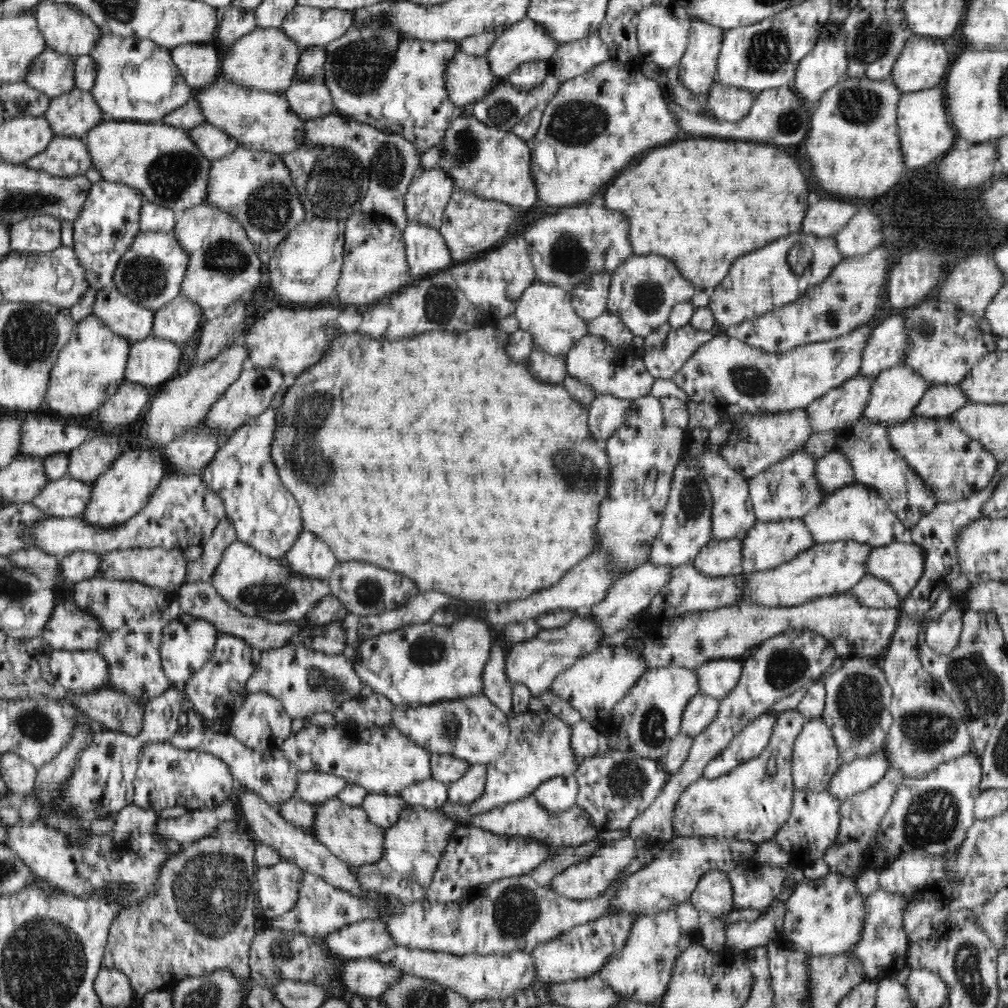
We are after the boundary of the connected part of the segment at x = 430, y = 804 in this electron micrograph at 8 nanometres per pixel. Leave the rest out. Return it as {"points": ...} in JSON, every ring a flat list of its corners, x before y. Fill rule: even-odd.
{"points":[[430,777,408,785,400,797,408,806,440,809,448,801,448,786]]}

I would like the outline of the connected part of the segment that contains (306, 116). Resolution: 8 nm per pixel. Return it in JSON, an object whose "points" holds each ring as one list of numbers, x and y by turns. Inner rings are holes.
{"points":[[294,79,284,92,289,108,303,121,335,113,331,93,324,81]]}

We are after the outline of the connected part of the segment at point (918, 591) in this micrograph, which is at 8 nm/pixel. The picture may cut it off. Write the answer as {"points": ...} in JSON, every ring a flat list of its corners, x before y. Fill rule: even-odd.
{"points":[[998,468,994,478,992,478,992,481,986,488,980,489,975,495,967,499,937,503,932,513,926,513,912,529,907,530,908,542,916,544,917,547,921,548,922,552,925,552,925,570,916,587,906,597,906,600,902,602,903,612,906,614,928,612,936,604,940,593,949,590,950,584,960,576,963,576,960,559,956,552,957,536,968,523,982,518,982,504,990,498,990,494,992,494,995,484,997,484,1001,476,1001,471]]}

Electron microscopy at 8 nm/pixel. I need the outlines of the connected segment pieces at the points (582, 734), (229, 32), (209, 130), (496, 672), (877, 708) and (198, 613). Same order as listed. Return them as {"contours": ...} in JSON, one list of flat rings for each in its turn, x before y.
{"contours":[[[582,719,579,723,572,726,572,749,578,762,585,758,598,755,604,748,608,748,606,735,600,733,601,726,593,721]],[[226,6,220,11,216,45,234,45,242,36,257,28,255,11,244,11,235,6]],[[206,122,188,129,188,133,200,153,210,161,220,160,240,146,232,136]],[[494,638,493,648,484,672,482,672,482,694,486,695,504,714,511,718,512,715,512,688,508,683,504,665,505,643]],[[846,659,840,670,822,681,826,696,820,718,832,731,841,763,849,763,880,751,892,724,889,706,893,695,880,660]],[[190,582,185,583,178,591,178,603,180,603,180,610,196,617,204,619,216,628,216,632,228,633,238,638,244,639,248,645,260,649,264,652,269,649,281,648,281,646,288,645,290,640,300,634,300,625,298,622,292,621,284,623,270,623,268,619,260,617,251,617,244,614,229,605,220,595,216,593,216,589,212,587,211,582]]]}

